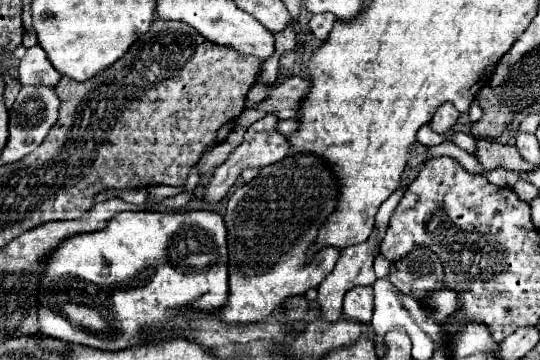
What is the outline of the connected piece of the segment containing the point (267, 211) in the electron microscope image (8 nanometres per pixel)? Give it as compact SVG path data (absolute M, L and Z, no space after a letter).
M296 153L286 155L282 161L262 167L258 177L250 183L236 189L236 193L228 199L228 211L224 215L228 229L228 253L230 253L230 297L222 307L220 317L232 323L254 323L264 321L278 305L282 305L288 297L302 295L310 287L318 287L322 279L334 269L340 249L338 247L322 247L308 259L308 249L312 249L314 239L320 229L326 225L328 217L338 207L340 181L332 171L332 165L322 157L312 153Z

